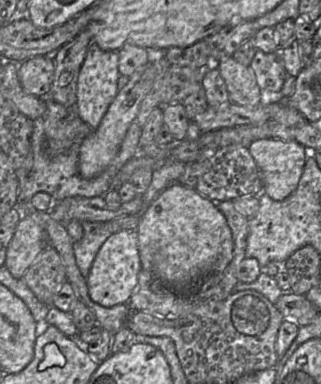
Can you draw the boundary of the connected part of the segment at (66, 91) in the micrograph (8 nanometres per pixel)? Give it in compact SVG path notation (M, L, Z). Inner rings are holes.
M84 28L52 55L54 77L48 97L56 103L75 108L78 75L91 43L92 34Z

